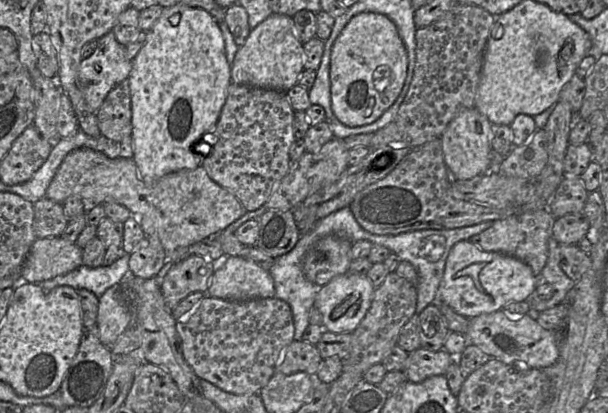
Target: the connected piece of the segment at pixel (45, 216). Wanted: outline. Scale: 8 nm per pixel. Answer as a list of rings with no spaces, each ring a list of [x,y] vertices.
[[[47,197],[34,203],[34,233],[37,239],[61,236],[68,222],[62,203]]]

